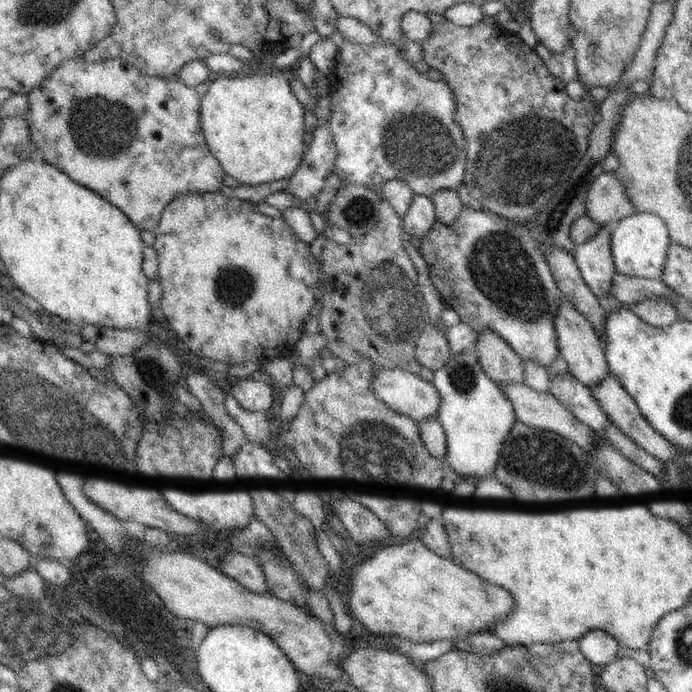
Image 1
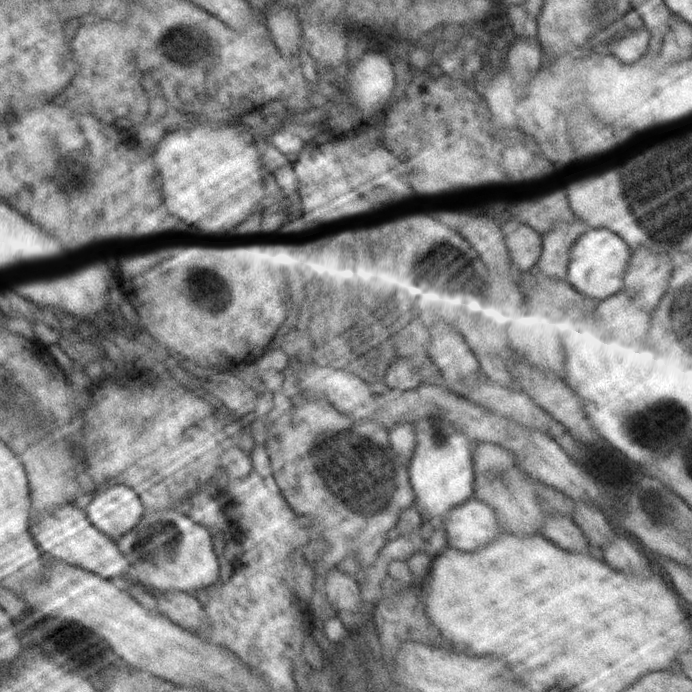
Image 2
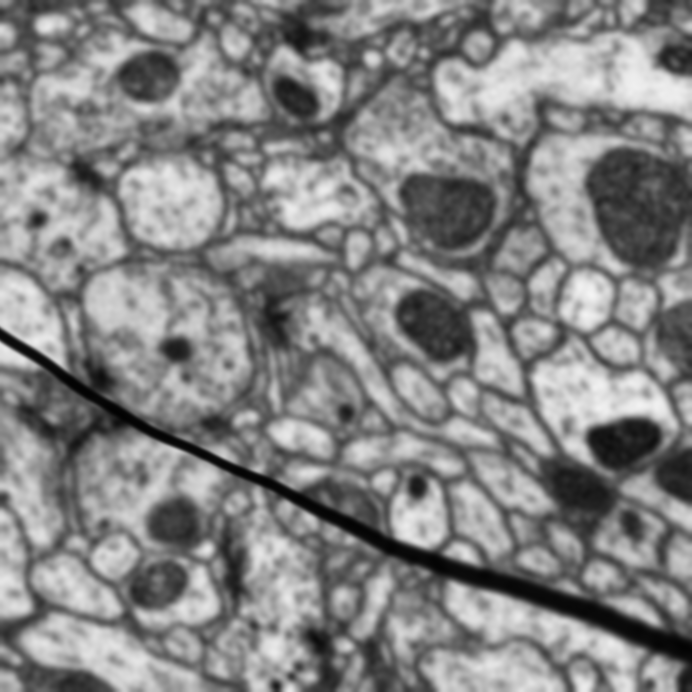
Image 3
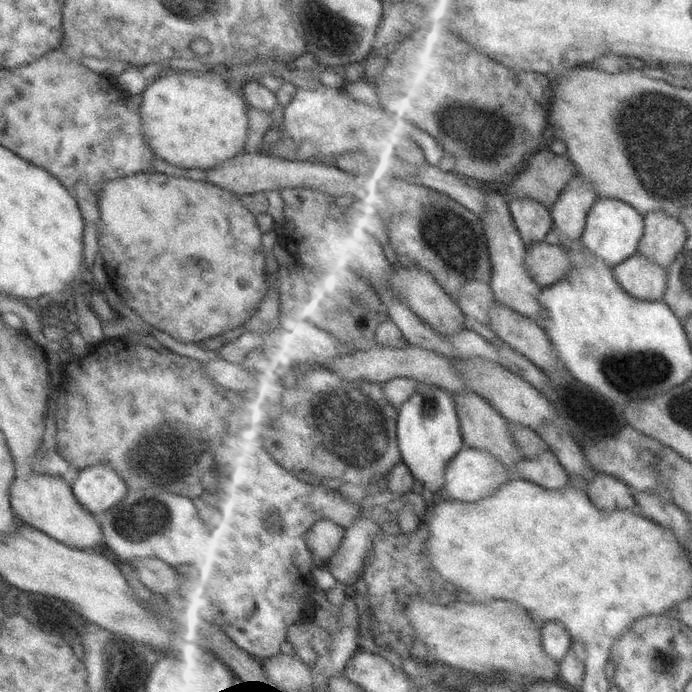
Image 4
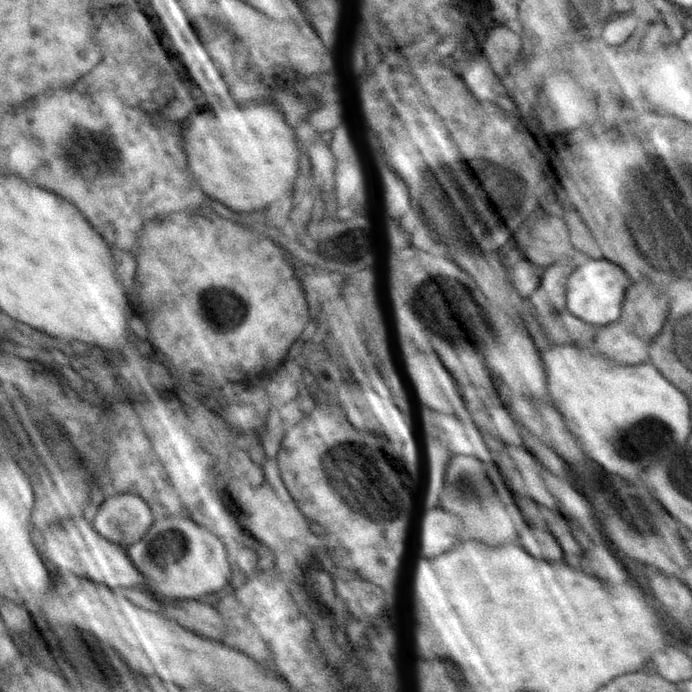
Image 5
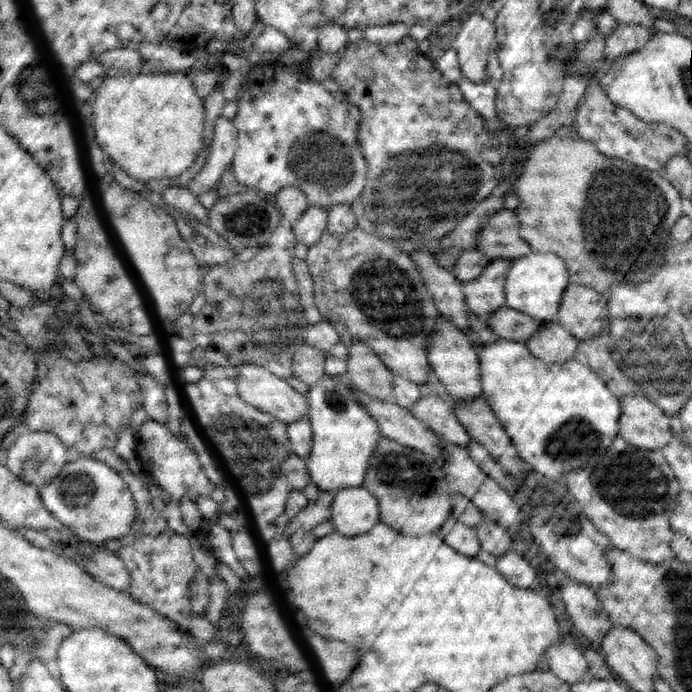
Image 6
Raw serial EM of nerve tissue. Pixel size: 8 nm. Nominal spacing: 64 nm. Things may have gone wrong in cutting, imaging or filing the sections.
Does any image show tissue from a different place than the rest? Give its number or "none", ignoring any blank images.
none

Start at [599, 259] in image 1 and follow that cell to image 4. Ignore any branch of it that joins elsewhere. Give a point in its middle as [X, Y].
[569, 212]

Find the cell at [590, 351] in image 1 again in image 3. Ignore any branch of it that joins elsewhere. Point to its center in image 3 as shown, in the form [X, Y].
[495, 365]

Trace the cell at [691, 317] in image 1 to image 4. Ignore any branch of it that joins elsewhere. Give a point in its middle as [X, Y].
[546, 264]

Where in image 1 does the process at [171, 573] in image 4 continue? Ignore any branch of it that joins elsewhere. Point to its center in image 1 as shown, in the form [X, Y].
[241, 569]

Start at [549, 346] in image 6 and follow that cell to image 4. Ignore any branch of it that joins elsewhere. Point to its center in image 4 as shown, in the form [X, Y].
[645, 279]

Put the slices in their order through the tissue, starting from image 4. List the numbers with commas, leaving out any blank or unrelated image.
4, 3, 2, 5, 6, 1

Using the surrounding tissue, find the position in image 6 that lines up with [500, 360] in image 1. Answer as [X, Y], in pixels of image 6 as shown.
[374, 380]

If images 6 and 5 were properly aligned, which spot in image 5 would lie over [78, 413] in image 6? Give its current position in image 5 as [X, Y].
[160, 471]

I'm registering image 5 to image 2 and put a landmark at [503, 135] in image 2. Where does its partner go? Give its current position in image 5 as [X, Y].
[480, 111]

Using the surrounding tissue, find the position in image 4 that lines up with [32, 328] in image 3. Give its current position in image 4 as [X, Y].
[51, 228]

